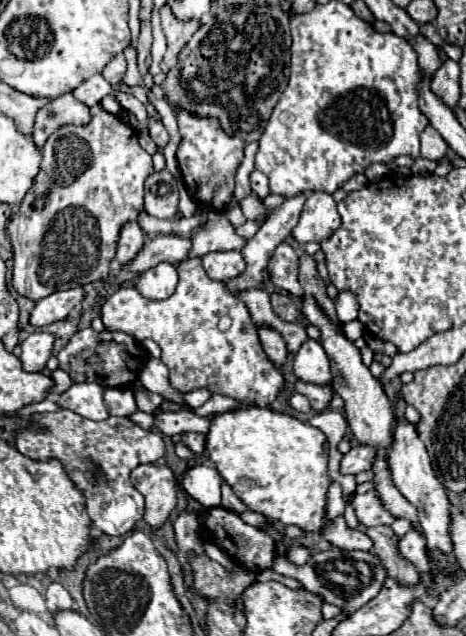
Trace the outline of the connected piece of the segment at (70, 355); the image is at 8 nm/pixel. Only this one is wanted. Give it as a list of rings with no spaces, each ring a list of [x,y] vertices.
[[[88,327],[76,331],[72,339],[68,341],[68,345],[56,357],[60,361],[60,369],[70,375],[72,383],[94,381],[102,385],[104,389],[106,387],[114,387],[114,389],[132,387],[138,381],[138,373],[148,359],[146,351],[140,347],[140,343],[132,335],[110,331],[110,329],[104,329],[102,333],[98,333]]]

